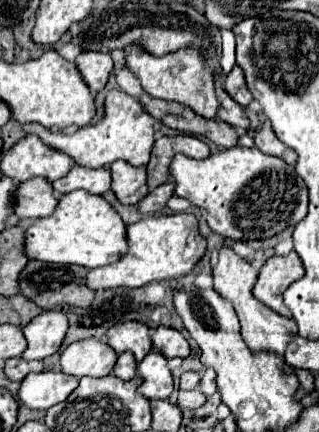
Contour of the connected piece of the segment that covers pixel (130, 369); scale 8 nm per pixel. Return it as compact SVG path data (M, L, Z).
M124 352L124 354L118 356L118 362L116 362L112 374L118 376L118 378L122 378L122 380L132 380L136 376L134 368L136 368L134 356L130 356L130 352Z

